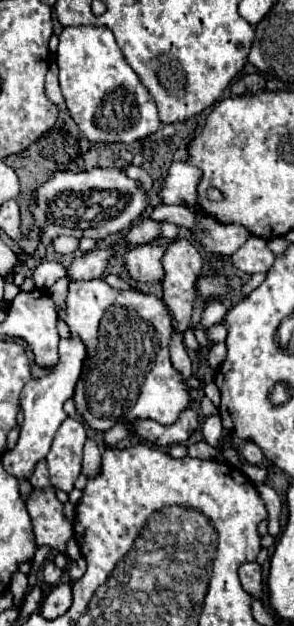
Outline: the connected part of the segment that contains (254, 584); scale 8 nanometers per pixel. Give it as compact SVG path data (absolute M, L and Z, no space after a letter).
M243 563L239 567L239 579L241 585L247 593L251 593L253 597L261 595L261 565L259 563Z

